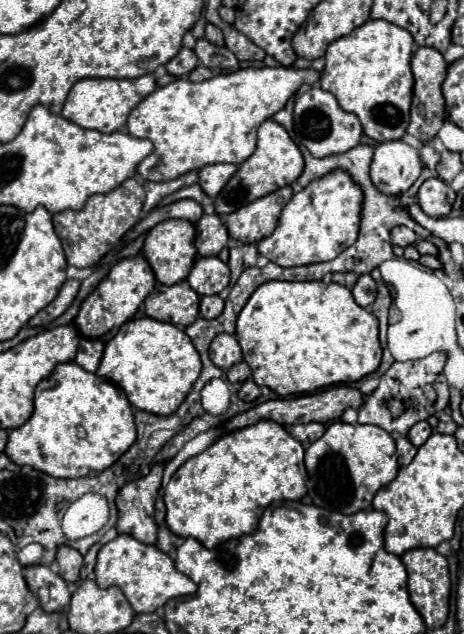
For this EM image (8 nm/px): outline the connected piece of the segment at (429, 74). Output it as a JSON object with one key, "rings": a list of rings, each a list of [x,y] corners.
{"rings":[[[418,47],[412,55],[412,73],[414,73],[416,85],[414,85],[414,97],[412,97],[412,119],[410,119],[406,133],[414,135],[422,143],[432,141],[438,129],[446,123],[446,107],[444,107],[446,103],[442,95],[442,83],[446,77],[446,69],[448,69],[448,63],[444,61],[442,53],[432,47]]]}

